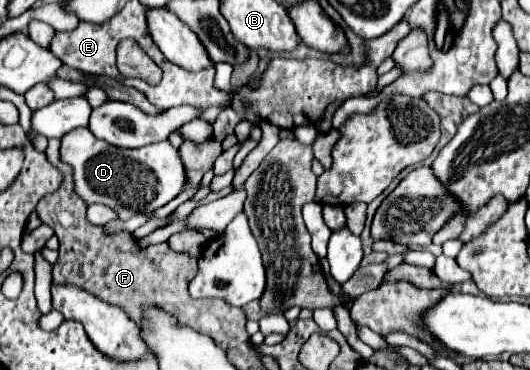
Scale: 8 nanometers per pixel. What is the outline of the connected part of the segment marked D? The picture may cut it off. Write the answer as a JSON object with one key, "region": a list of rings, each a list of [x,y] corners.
{"region":[[[73,129],[61,139],[61,159],[75,171],[77,195],[81,195],[87,205],[103,203],[113,207],[123,221],[137,213],[155,211],[167,205],[187,183],[179,151],[169,141],[159,141],[139,149],[117,149],[93,139],[89,129]]]}

